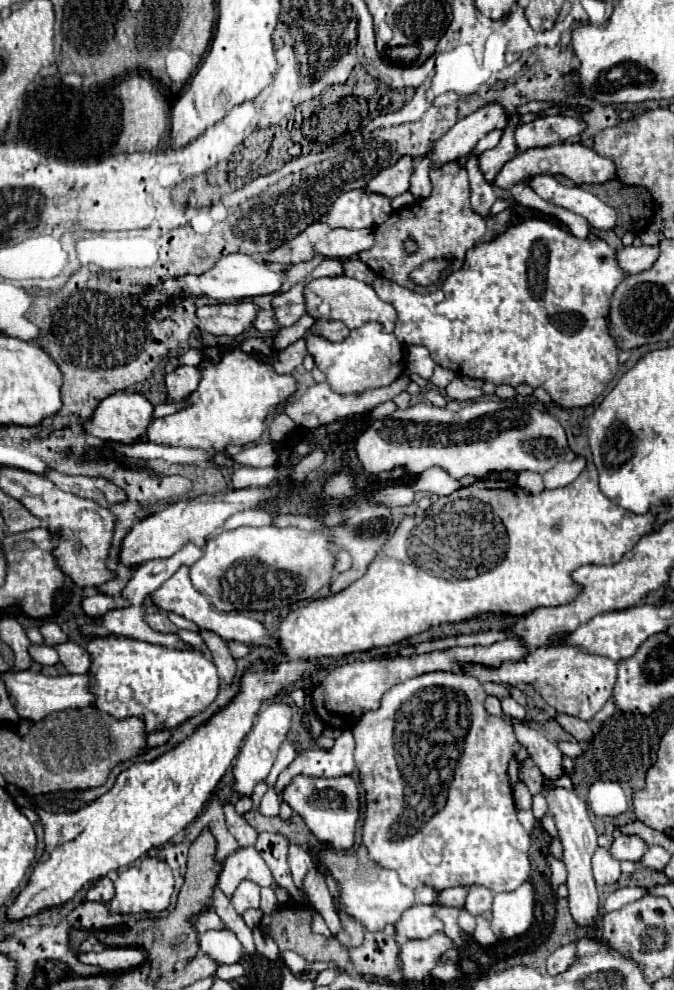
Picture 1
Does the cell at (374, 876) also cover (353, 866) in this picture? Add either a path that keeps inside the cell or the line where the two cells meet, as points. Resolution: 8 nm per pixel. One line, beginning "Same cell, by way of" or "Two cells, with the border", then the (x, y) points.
Same cell, by way of (359, 876)

